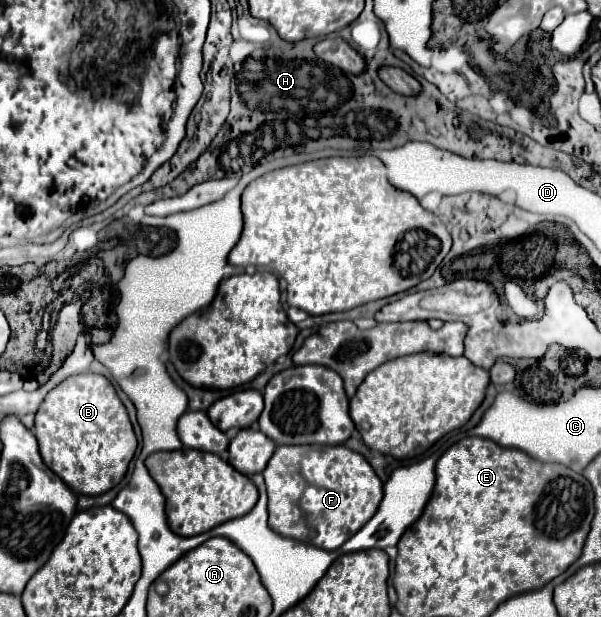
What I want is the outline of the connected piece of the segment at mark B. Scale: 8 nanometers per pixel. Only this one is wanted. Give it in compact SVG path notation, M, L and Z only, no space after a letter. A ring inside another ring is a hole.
M76 374L50 390L34 420L44 462L74 492L98 496L116 486L136 452L138 440L114 386L102 374Z

